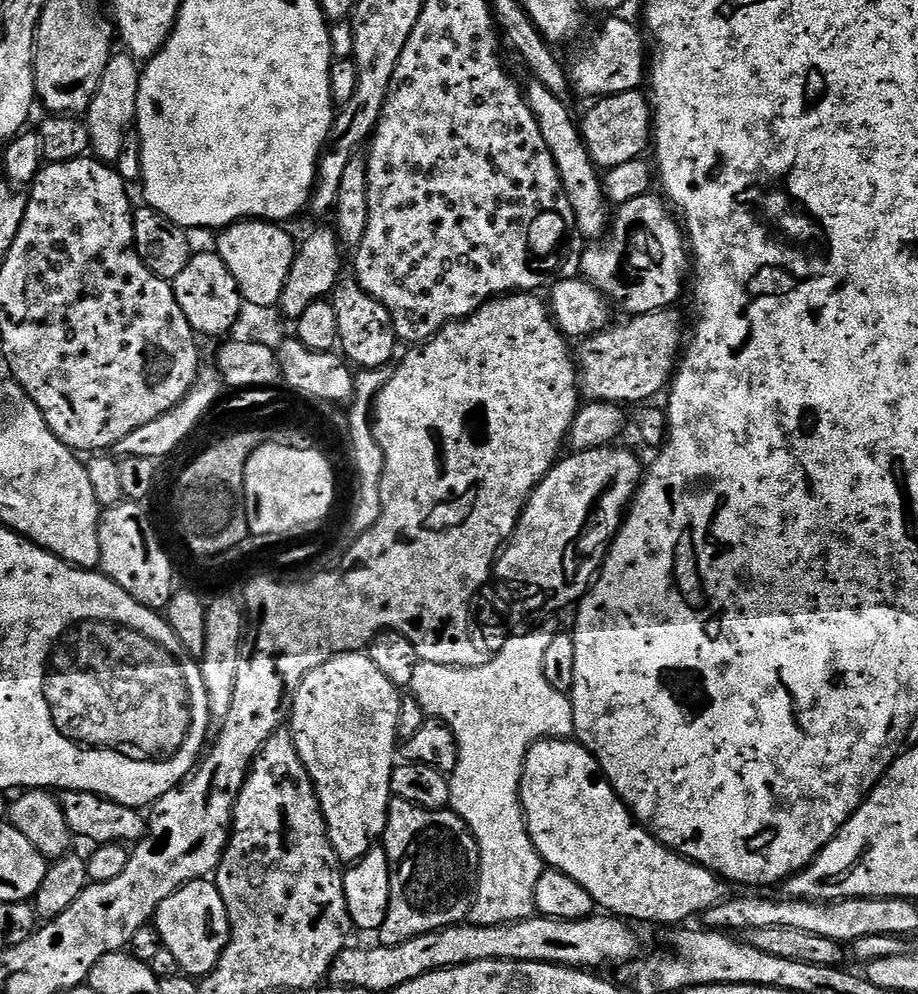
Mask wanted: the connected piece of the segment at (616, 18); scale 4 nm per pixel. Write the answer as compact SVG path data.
M612 14L600 24L600 28L596 28L588 36L584 48L580 48L572 56L572 61L566 64L566 73L568 83L572 85L572 91L578 97L592 96L591 98L599 98L601 96L613 96L614 94L626 94L627 92L635 92L641 87L640 83L645 83L646 73L650 68L650 52L644 49L644 40L646 44L646 36L639 27L635 28L628 20L623 20L623 15Z

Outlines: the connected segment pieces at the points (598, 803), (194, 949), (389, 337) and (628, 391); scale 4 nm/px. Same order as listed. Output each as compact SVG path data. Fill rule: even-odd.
M575 739L537 740L533 744L524 763L520 804L524 807L530 838L545 865L580 883L589 892L594 904L605 913L628 922L649 920L652 924L680 926L691 916L699 917L705 909L714 907L722 899L722 884L716 873L684 859L641 828L628 807L620 801L619 794L612 789L610 781L604 777L596 758Z
M211 879L191 880L188 884L183 884L162 906L158 906L154 917L154 925L161 935L161 942L174 958L178 958L178 966L183 975L193 978L203 978L214 970L222 950L228 945L228 935L230 934L230 922L226 914L226 902L222 902L222 894L216 889L215 883Z
M355 278L337 280L335 288L332 289L330 301L337 319L339 351L360 370L391 365L398 341L394 322L390 318L390 310L386 310L382 302L375 300Z
M670 307L633 316L625 319L625 324L613 323L587 337L574 356L581 393L589 401L601 400L621 406L640 406L660 391L661 395L676 375L686 344L684 320L676 311Z

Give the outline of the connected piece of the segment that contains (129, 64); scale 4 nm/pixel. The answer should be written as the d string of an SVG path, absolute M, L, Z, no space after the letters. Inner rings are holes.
M123 50L113 54L108 59L106 70L102 70L98 90L86 113L90 152L95 159L101 162L114 162L118 158L122 138L136 123L141 71L141 65L136 57L128 55Z

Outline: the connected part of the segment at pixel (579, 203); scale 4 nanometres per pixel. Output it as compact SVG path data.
M529 79L523 85L524 97L530 106L530 114L534 114L534 122L538 122L538 130L542 130L542 139L546 142L546 150L554 158L558 166L560 181L564 187L570 206L576 219L575 231L585 236L585 241L596 242L608 231L610 223L610 205L604 194L604 181L595 164L592 163L580 134L580 125L574 119L565 101L554 98L542 82Z

